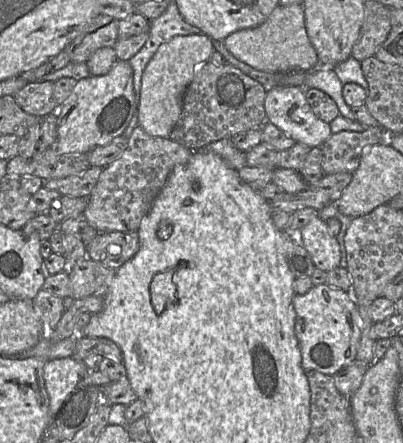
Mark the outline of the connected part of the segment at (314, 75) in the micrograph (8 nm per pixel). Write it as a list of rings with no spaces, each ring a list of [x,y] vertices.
[[[310,70],[308,71],[302,89],[318,89],[327,94],[336,103],[341,116],[356,121],[350,107],[345,103],[342,96],[343,84],[333,70]]]

